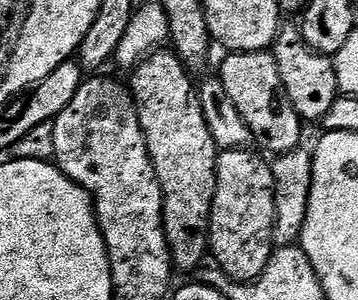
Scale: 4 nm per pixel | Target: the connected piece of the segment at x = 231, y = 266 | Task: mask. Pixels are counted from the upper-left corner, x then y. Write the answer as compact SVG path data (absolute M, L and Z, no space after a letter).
M247 148L220 151L215 164L217 190L211 211L210 259L219 263L226 279L242 284L256 280L265 270L275 234L275 173L258 151L251 151Z

